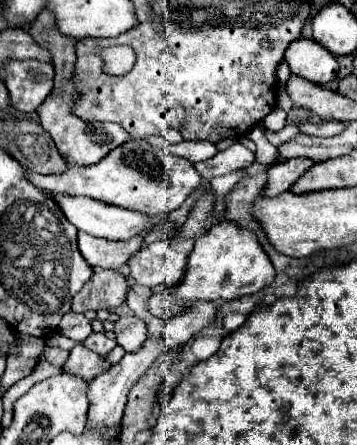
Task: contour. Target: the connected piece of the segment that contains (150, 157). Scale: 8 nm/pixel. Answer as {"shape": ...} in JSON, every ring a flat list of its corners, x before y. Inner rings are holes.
{"shape":[[133,140,127,146,119,146,111,150,103,160,99,160,93,166,67,166,61,174,51,176,39,176,31,174,27,170,27,178,37,184,39,188,45,188,55,194,67,194,67,196,87,196,111,206,137,210,149,216,167,216,175,208,179,208,185,198,199,186,201,176,193,168,193,164,181,156,169,154,167,150,155,148,151,150,145,140],[135,144,141,144,141,152,133,150]]}

